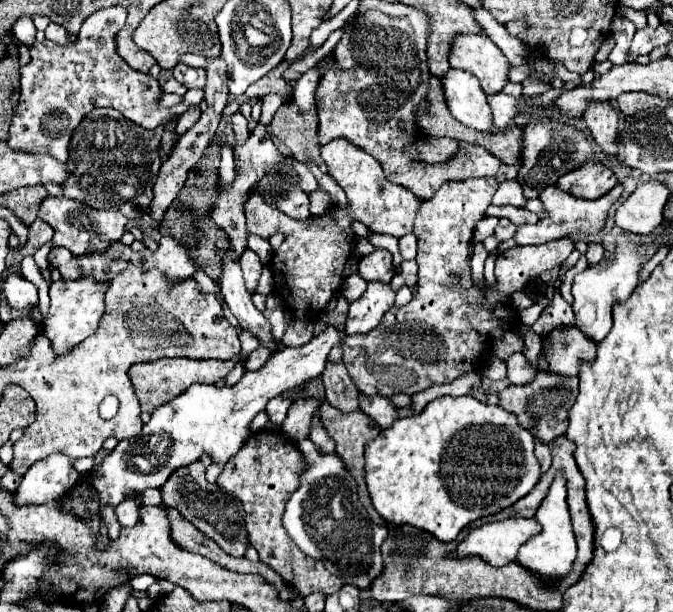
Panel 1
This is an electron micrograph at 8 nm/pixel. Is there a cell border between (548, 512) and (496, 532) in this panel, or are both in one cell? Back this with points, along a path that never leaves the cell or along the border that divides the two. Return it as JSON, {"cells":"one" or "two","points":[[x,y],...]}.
{"cells":"two","points":[[515,562],[519,549],[529,539],[535,538],[535,535],[541,534],[541,524],[537,521],[537,519],[534,518]]}

